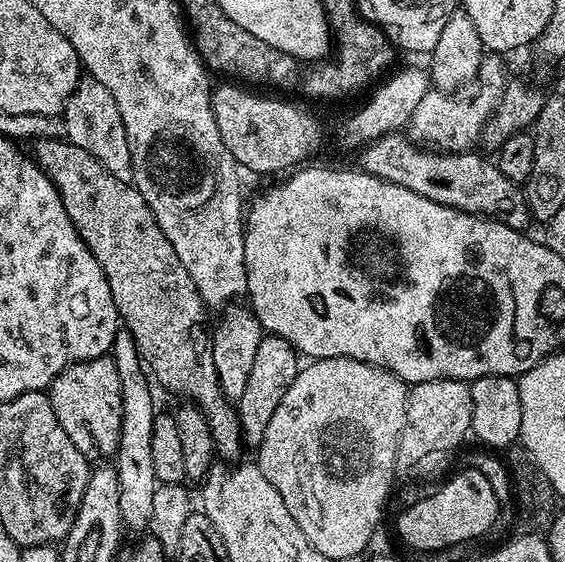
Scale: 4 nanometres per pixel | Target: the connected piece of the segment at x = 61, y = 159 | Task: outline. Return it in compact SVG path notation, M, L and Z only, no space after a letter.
M67 138L37 139L34 146L36 164L50 177L50 181L58 189L62 197L62 205L70 217L70 221L78 229L82 241L94 253L98 265L102 265L102 273L106 273L106 281L110 281L110 297L114 297L114 305L120 314L121 324L131 332L140 351L141 360L150 372L164 387L169 387L176 395L184 395L187 402L195 403L208 418L210 433L214 437L216 455L221 460L239 460L242 436L240 434L239 410L224 395L219 384L218 370L215 368L212 352L213 336L204 328L204 322L210 315L205 307L194 281L190 281L190 273L186 273L186 265L178 261L178 253L174 253L174 245L166 241L166 233L154 221L154 213L150 213L150 205L138 193L132 183L122 181L110 173L78 145L68 142Z

